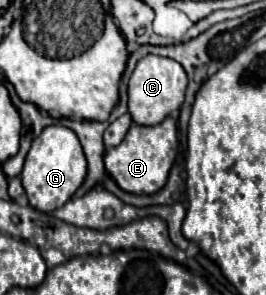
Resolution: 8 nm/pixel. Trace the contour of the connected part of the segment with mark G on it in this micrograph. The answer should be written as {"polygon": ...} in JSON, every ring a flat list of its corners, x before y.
{"polygon":[[46,126,32,142,20,178,32,208,40,212,52,212,64,206,86,178,86,156,76,132,66,126]]}

